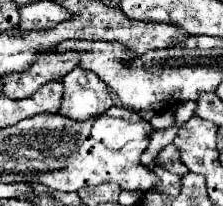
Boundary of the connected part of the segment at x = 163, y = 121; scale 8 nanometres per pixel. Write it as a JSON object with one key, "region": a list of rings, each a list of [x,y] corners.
{"region":[[[167,112],[167,114],[157,114],[157,116],[151,118],[151,124],[153,124],[153,128],[157,128],[157,130],[169,128],[169,126],[173,126],[173,122],[175,122],[175,116],[173,116],[171,112]]]}

